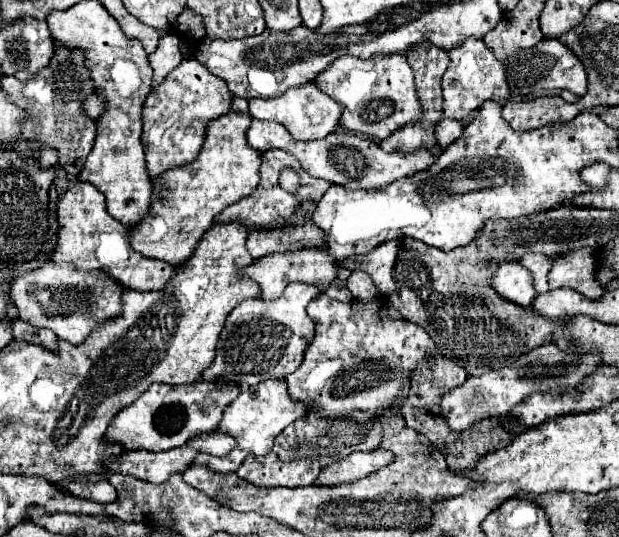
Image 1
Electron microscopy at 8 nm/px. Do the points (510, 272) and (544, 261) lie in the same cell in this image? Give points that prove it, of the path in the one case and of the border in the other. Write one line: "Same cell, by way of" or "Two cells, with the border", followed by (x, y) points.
Two cells, with the border (512, 259), (514, 262), (517, 262), (519, 265), (524, 266), (524, 268), (527, 268), (530, 271), (531, 281), (533, 281), (534, 290), (537, 293)

